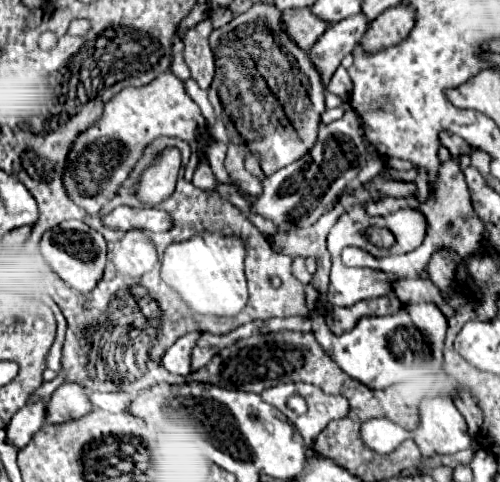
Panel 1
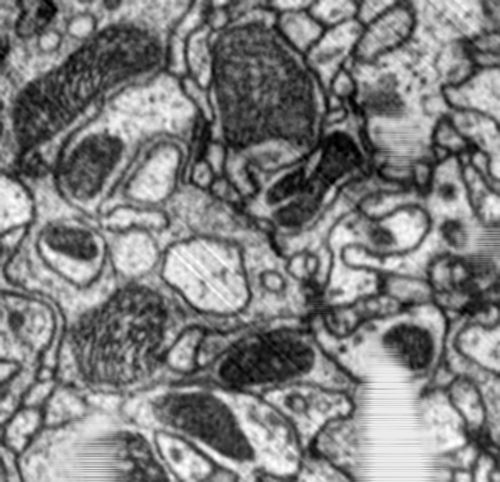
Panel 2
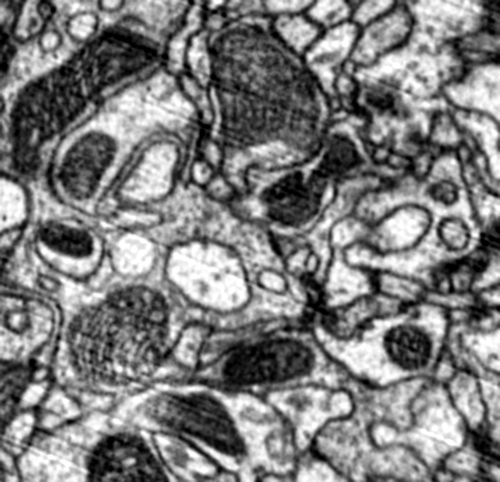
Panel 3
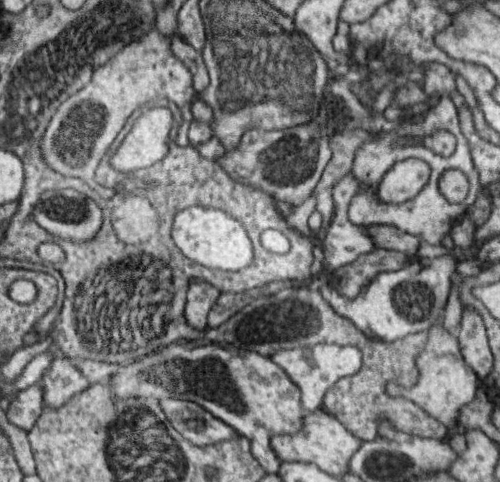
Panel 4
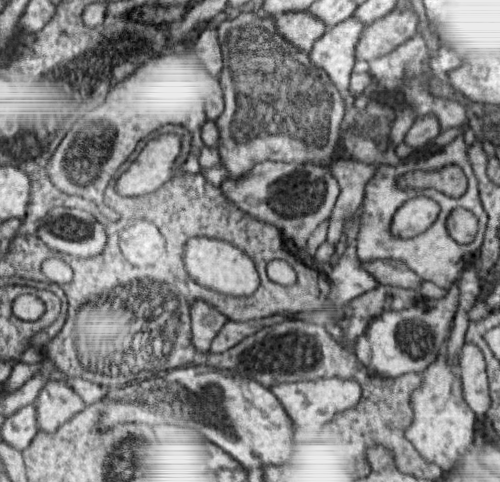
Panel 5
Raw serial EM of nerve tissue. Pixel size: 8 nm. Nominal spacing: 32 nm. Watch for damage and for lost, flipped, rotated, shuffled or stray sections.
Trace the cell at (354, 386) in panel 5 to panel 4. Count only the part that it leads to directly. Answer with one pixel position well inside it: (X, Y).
(314, 370)

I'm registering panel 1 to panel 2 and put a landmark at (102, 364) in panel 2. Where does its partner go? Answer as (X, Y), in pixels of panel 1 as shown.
(102, 364)

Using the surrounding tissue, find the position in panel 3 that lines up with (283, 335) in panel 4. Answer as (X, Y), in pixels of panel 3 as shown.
(276, 375)

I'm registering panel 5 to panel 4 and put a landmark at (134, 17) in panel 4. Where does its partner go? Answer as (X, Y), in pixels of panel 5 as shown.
(153, 40)

